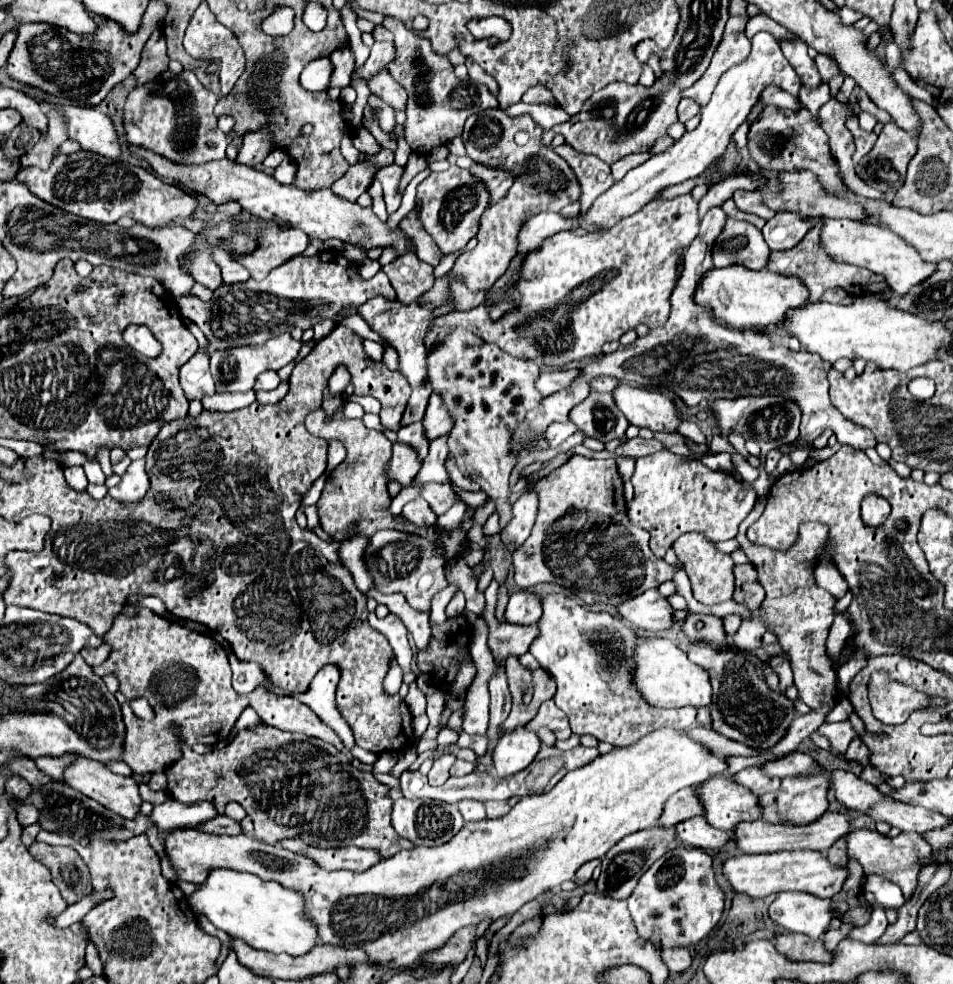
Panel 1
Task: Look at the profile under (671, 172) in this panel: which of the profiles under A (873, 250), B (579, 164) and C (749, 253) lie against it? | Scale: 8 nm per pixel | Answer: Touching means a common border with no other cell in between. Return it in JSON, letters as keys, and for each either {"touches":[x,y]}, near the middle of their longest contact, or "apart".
{"A":"apart","B":{"touches":[597,197]},"C":"apart"}

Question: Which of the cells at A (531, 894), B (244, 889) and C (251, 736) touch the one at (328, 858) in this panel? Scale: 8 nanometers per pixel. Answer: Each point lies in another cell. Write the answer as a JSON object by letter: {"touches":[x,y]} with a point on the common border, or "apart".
{"A":{"touches":[322,867]},"B":"apart","C":{"touches":[331,847]}}

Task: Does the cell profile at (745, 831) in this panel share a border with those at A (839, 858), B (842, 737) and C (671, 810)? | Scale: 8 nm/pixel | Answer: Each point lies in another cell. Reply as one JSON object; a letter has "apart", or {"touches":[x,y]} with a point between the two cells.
{"A":{"touches":[835,841]},"B":"apart","C":"apart"}

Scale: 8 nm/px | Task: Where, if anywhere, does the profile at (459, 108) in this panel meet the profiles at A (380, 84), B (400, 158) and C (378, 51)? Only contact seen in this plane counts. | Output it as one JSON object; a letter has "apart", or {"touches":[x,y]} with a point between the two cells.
{"A":{"touches":[401,85]},"B":{"touches":[408,144]},"C":{"touches":[394,57]}}

